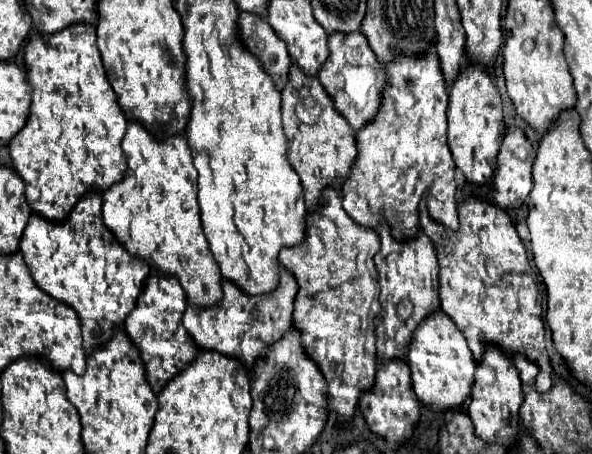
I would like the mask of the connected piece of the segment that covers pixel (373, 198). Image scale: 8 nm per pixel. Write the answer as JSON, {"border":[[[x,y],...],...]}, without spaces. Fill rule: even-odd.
{"border":[[[432,45],[432,51],[424,55],[424,59],[396,59],[392,67],[386,67],[388,71],[388,87],[384,89],[384,103],[380,113],[368,127],[356,133],[356,147],[358,157],[354,161],[354,167],[350,171],[350,177],[342,185],[342,201],[344,211],[362,227],[376,229],[380,225],[380,217],[388,221],[392,227],[392,237],[404,241],[412,239],[420,233],[418,225],[418,203],[422,201],[422,195],[436,185],[436,195],[426,197],[428,213],[432,221],[458,231],[458,203],[456,203],[456,165],[452,163],[450,149],[446,145],[446,103],[448,103],[448,89],[442,79],[440,63],[436,57],[436,49]]]}

